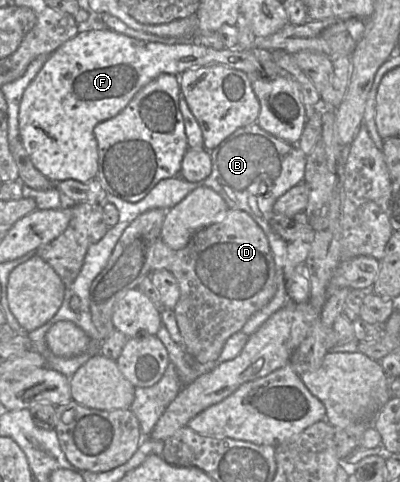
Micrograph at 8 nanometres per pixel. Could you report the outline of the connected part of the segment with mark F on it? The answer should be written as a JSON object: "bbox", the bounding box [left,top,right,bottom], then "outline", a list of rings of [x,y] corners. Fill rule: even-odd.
{"bbox":[18,28,291,184],"outline":[[[109,28],[83,31],[56,49],[25,89],[18,114],[20,141],[34,167],[54,184],[64,180],[91,181],[98,171],[98,148],[93,133],[97,124],[119,114],[144,86],[161,74],[180,76],[187,70],[210,65],[223,65],[243,71],[251,80],[272,81],[291,76],[275,63],[271,51],[264,49],[240,50],[234,47],[214,50],[197,42],[146,42]]]}

